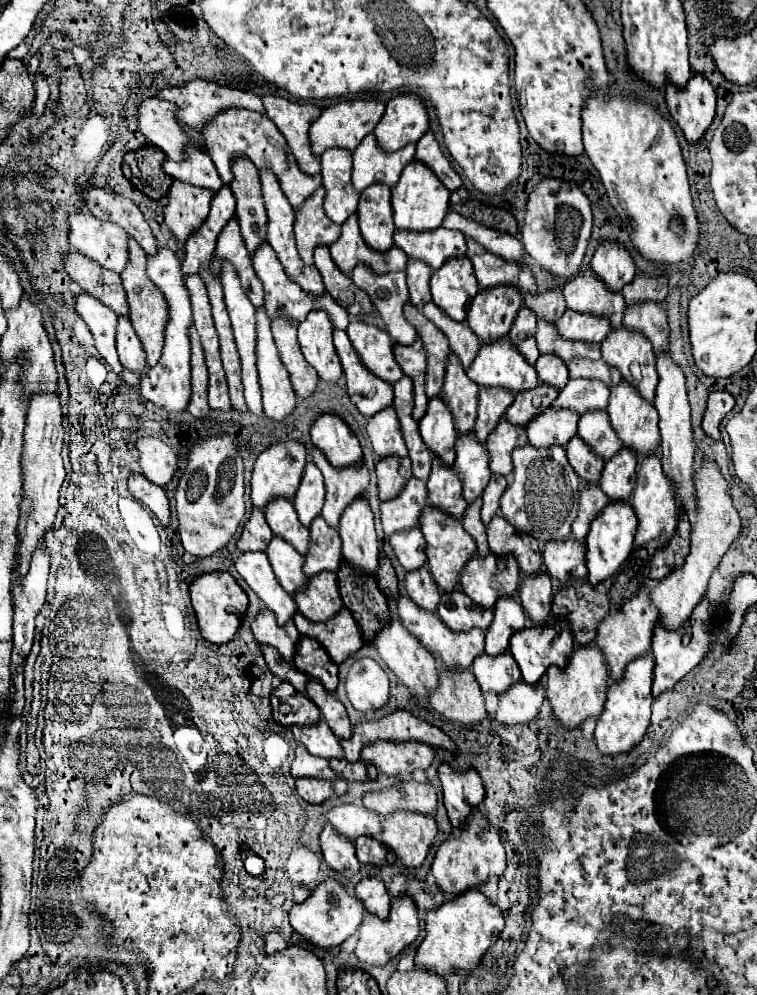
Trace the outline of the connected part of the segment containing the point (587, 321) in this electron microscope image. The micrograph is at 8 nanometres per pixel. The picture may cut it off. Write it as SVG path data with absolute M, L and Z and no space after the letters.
M566 310L562 318L558 318L556 328L568 340L602 342L612 326L606 322L606 318L594 318L594 314L578 314L574 310Z

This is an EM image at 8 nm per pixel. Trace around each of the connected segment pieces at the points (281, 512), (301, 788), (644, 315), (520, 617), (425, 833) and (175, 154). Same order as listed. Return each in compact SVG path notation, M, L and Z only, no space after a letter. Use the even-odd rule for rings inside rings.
M284 498L270 500L264 506L264 514L266 514L266 520L276 536L290 542L300 554L306 554L308 542L310 542L308 528L300 524L290 500L284 500Z
M300 778L296 780L298 794L310 804L322 804L326 798L336 796L332 780L318 780L318 778Z
M640 302L626 306L624 326L630 330L640 330L654 346L656 352L668 350L668 318L666 310L658 302Z
M502 596L494 604L494 622L486 630L486 654L496 656L506 652L510 636L526 626L526 612L514 596Z
M396 810L382 820L380 840L408 866L418 868L436 836L434 816Z
M146 98L138 104L138 130L150 140L150 144L158 146L168 158L180 160L184 156L186 142L192 142L182 128L178 126L172 102L162 98Z

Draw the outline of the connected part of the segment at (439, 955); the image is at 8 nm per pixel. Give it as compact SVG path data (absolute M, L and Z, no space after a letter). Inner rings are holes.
M466 890L466 894L450 898L442 906L428 910L424 922L426 936L416 950L416 966L434 970L444 978L452 970L474 970L504 928L502 912L480 890Z

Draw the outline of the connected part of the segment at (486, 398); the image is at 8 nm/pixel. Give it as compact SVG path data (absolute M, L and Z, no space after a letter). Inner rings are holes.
M480 390L478 396L478 418L474 432L480 442L486 440L486 436L496 428L498 420L506 414L506 408L512 404L514 394L508 394L508 390Z

